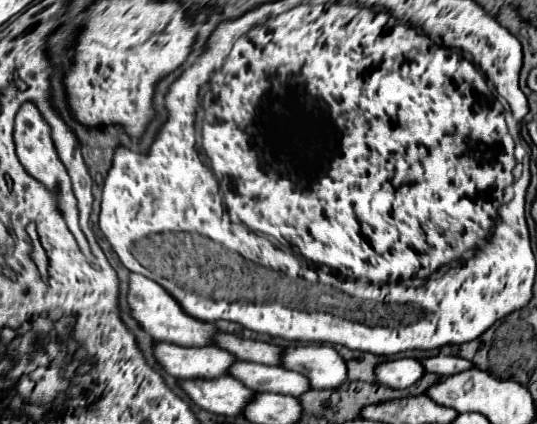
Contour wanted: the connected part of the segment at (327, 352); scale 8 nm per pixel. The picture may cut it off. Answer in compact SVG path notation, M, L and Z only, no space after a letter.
M330 345L286 347L282 365L304 373L310 379L312 389L338 389L348 377L346 361Z

